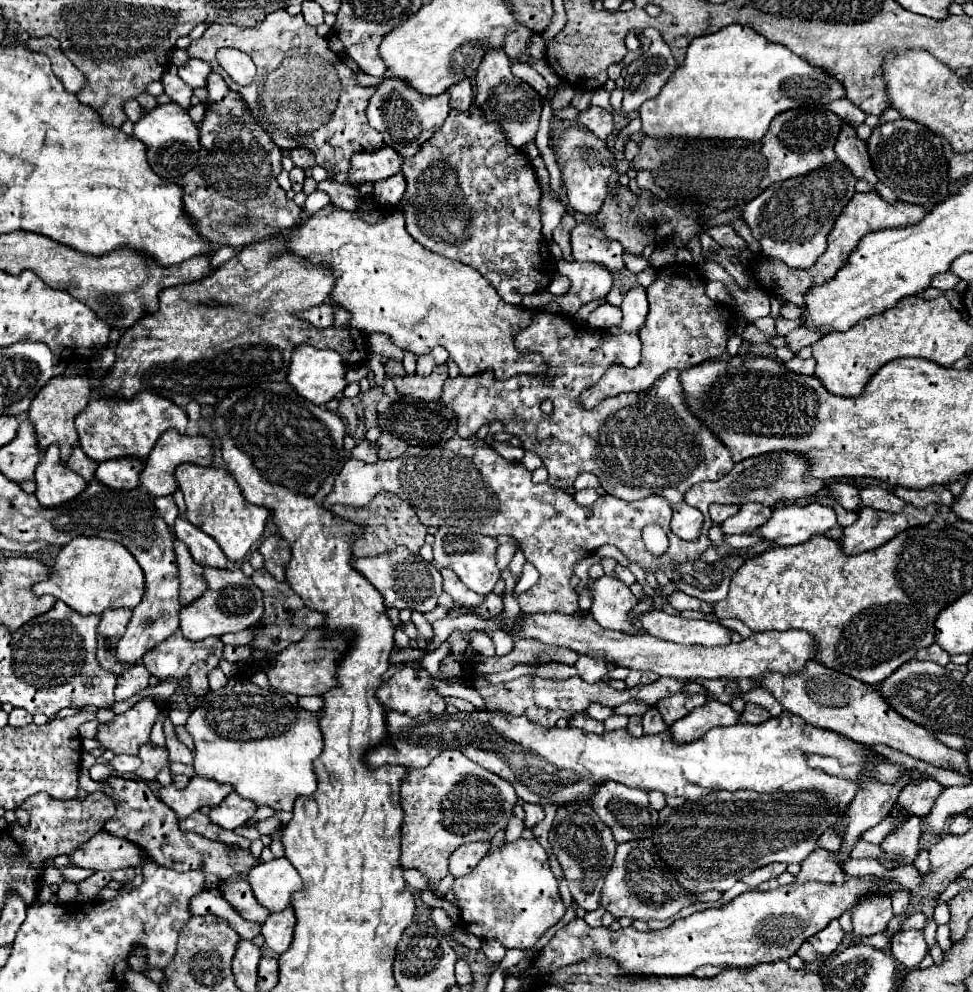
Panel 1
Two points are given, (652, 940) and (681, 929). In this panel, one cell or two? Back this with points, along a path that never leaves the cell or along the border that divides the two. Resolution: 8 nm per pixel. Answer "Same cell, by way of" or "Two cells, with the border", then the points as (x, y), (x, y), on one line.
Same cell, by way of (667, 943)

